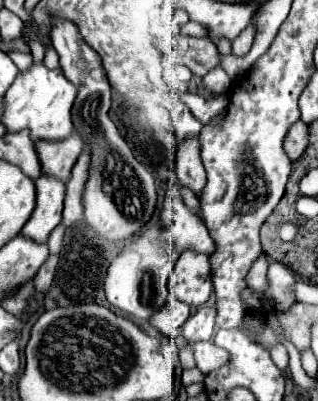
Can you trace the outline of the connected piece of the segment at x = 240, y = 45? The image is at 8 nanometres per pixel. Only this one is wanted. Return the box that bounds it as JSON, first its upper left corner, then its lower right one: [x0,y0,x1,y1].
[231,23,255,57]

